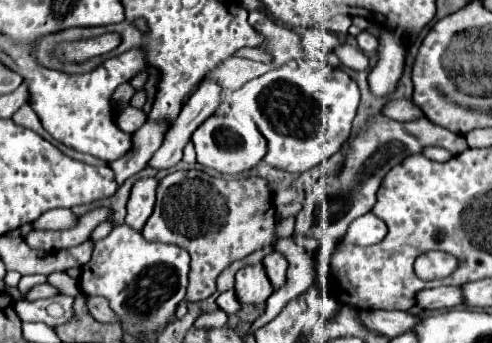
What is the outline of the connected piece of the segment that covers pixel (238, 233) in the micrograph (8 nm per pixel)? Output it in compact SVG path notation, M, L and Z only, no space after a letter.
M182 170L160 180L156 206L142 228L142 236L150 242L180 246L190 254L186 300L198 302L216 292L216 278L226 266L270 244L276 224L272 192L262 178L224 180L200 170Z

